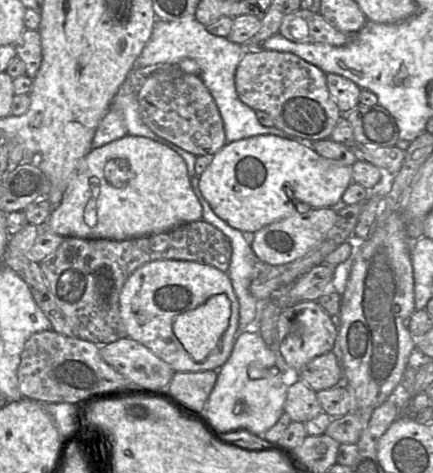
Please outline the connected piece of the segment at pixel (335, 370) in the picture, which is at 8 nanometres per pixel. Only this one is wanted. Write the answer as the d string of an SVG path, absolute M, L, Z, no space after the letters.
M331 351L308 362L299 371L299 378L318 392L342 384L343 370L337 355Z

